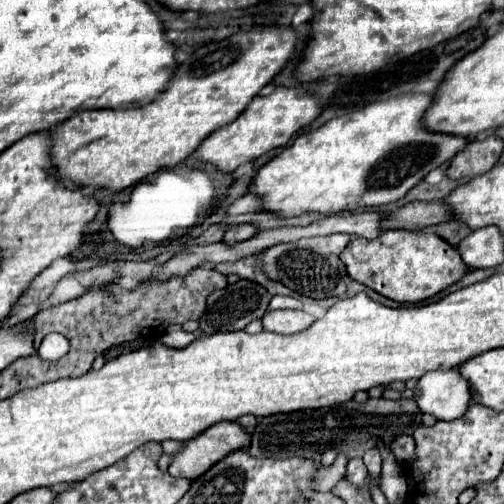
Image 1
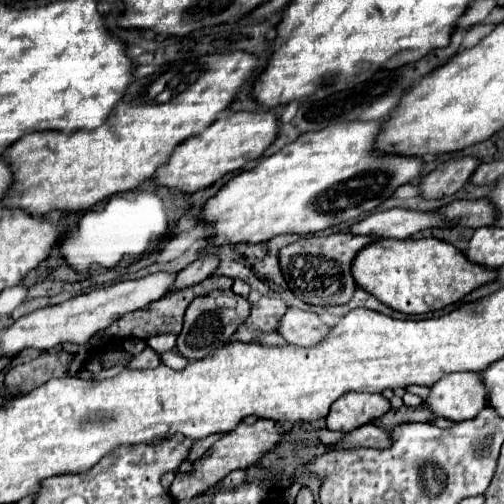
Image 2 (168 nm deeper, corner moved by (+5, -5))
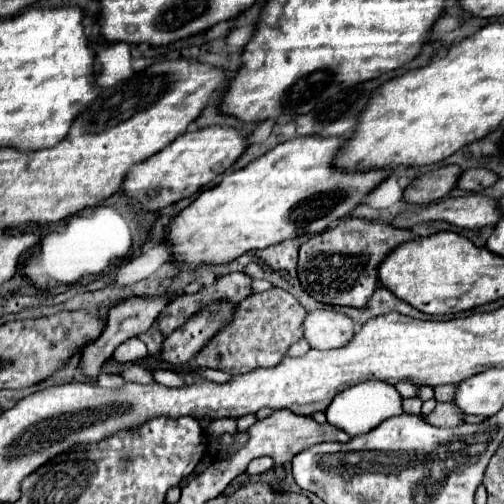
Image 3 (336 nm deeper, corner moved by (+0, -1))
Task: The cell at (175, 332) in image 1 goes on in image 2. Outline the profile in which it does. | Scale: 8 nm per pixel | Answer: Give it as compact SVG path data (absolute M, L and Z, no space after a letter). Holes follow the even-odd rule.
M167 351L167 353L161 355L161 359L163 359L163 363L165 363L167 367L171 367L171 369L175 369L175 371L181 371L183 367L187 367L187 359L183 359L177 351Z

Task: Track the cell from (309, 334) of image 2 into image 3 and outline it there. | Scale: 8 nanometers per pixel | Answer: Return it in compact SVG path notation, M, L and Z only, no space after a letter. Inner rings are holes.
M308 311L304 317L304 339L312 349L336 349L354 335L354 321L336 311Z

